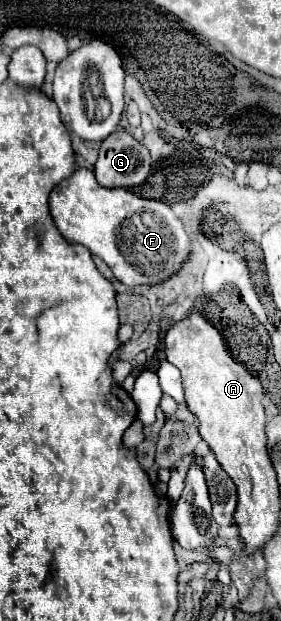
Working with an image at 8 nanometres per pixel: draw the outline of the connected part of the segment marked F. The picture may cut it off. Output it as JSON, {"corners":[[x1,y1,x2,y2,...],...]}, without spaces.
{"corners":[[76,169,70,179,64,179,58,189,50,195,50,213,54,217,54,223,62,237,70,243,80,243,84,247,100,247,100,251,110,253,112,249,118,249,126,245,126,277,138,277,138,285,160,285,172,275,176,275,184,261,192,253,190,237,186,235,186,229,182,221,174,215,170,205,162,201,150,201,142,199,126,189,106,189,98,185,94,173,90,169]]}

